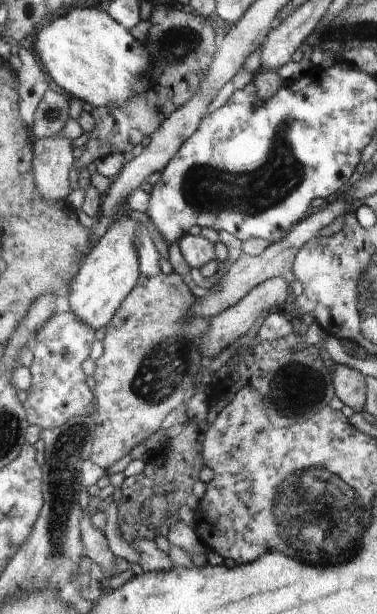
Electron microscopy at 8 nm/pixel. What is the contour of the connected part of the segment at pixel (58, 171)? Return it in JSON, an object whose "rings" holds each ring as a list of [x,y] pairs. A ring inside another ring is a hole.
{"rings":[[[62,135],[36,141],[33,173],[37,189],[47,199],[66,200],[72,191],[68,181],[68,173],[76,167],[72,152],[72,140]]]}

